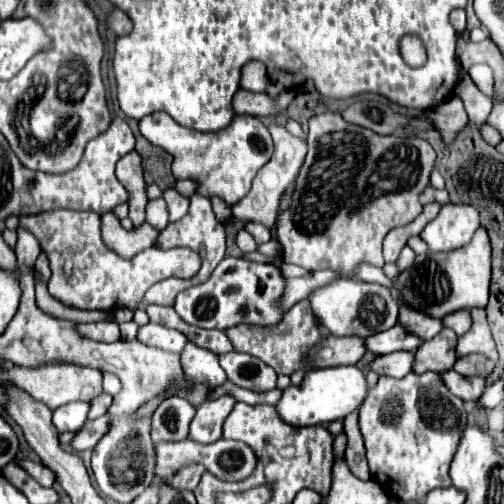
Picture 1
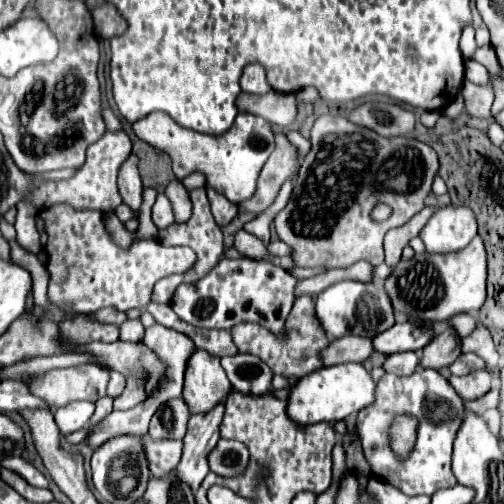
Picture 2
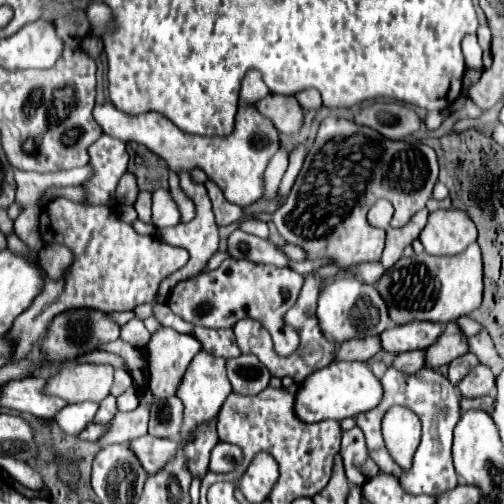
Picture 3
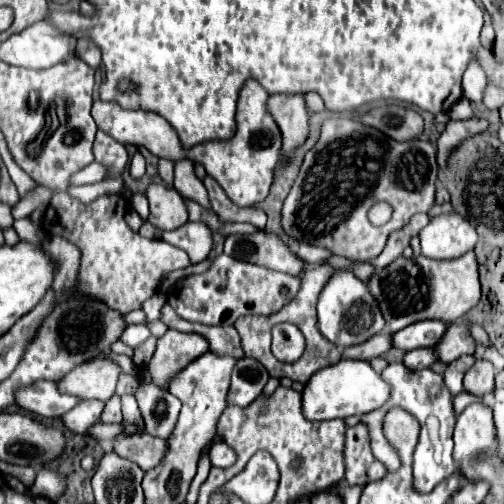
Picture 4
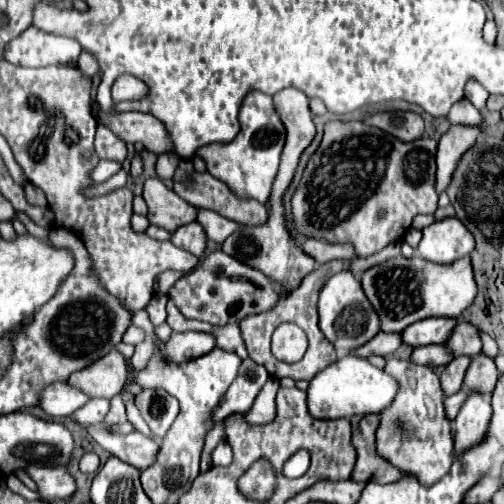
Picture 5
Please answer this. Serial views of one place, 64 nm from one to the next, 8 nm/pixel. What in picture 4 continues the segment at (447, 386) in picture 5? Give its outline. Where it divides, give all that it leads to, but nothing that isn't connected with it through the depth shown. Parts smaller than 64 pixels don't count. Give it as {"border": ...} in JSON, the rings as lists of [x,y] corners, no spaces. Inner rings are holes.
{"border":[[[462,356],[456,362],[450,362],[446,372],[444,372],[444,384],[448,386],[450,394],[456,396],[462,390],[462,378],[466,374],[466,370],[474,364],[474,356]]]}

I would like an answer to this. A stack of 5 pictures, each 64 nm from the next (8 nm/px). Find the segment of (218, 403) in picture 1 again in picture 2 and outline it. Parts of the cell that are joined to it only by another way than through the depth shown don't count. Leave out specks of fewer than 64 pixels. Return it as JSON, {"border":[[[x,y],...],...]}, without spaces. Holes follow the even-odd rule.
{"border":[[[224,402],[216,406],[208,416],[194,416],[188,422],[188,432],[184,436],[184,450],[182,450],[182,460],[176,468],[176,474],[180,480],[192,486],[196,490],[200,482],[206,478],[210,472],[208,468],[208,454],[220,440],[220,420],[224,414]]]}

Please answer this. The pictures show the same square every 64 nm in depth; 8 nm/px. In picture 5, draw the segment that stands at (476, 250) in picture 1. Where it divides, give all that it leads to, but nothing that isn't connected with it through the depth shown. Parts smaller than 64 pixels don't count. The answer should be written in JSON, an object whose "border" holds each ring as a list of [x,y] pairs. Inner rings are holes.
{"border":[[[396,256],[366,270],[360,278],[360,284],[366,298],[374,306],[384,332],[402,332],[410,324],[430,316],[458,318],[476,296],[476,282],[468,256],[448,266],[430,264],[420,256]]]}

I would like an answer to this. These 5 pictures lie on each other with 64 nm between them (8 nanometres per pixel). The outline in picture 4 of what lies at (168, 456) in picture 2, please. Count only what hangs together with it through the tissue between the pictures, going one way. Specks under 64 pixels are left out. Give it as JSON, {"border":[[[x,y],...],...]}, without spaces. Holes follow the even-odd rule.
{"border":[[[132,434],[112,440],[112,450],[118,456],[136,462],[144,472],[152,470],[162,460],[166,448],[168,448],[166,440],[154,438],[150,434]]]}

